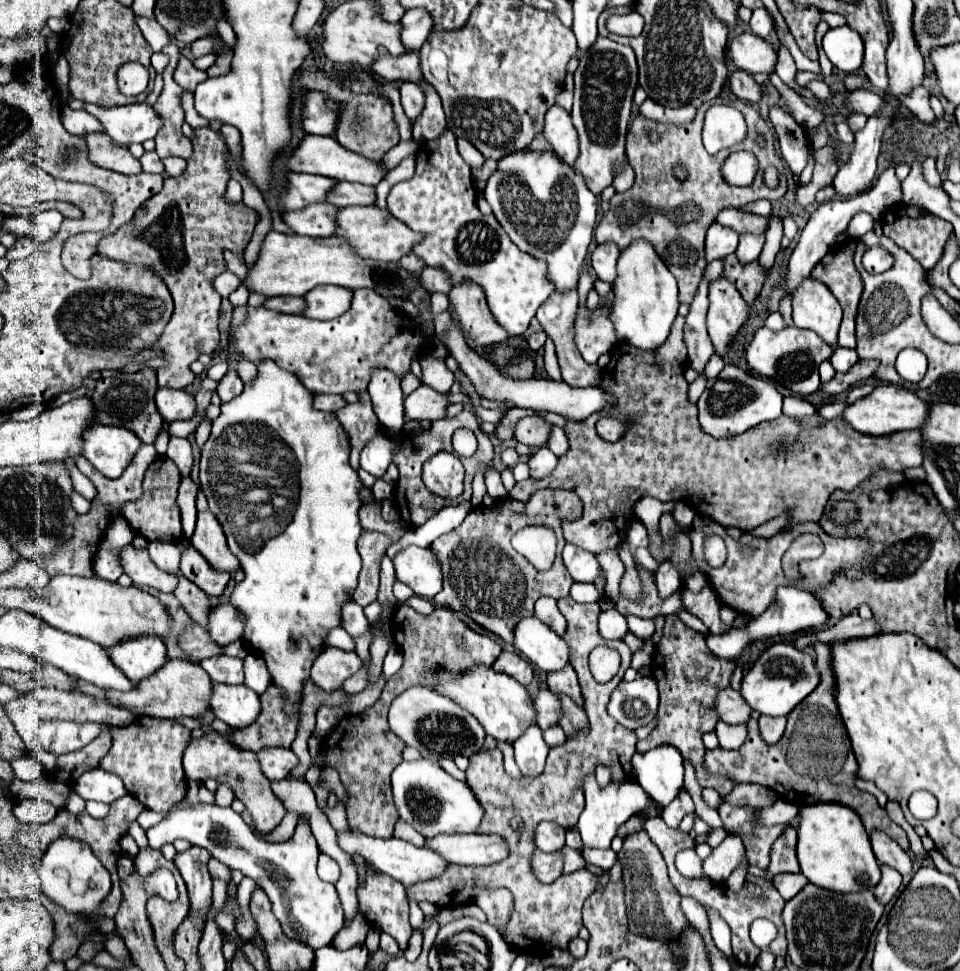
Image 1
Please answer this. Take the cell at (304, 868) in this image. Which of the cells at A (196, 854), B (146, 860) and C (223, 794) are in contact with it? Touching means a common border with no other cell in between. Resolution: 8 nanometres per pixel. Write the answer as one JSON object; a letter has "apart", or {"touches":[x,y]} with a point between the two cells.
{"A":{"touches":[203,848]},"B":{"touches":[154,848]},"C":{"touches":[222,806]}}

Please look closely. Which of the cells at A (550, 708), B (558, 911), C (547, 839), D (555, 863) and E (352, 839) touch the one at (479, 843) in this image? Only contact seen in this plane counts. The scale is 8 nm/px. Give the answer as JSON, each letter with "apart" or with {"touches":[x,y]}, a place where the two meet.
{"A":"apart","B":{"touches":[491,863]},"C":"apart","D":"apart","E":{"touches":[436,853]}}

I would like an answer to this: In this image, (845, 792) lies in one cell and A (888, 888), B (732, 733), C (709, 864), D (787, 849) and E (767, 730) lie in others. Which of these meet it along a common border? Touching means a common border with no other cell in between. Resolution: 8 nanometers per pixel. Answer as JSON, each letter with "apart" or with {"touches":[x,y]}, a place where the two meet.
{"A":"apart","B":{"touches":[741,745]},"C":"apart","D":"apart","E":{"touches":[765,741]}}

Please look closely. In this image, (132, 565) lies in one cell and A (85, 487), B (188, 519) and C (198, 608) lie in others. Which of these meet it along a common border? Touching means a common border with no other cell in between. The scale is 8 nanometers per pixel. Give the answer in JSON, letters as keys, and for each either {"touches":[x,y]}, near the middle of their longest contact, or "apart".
{"A":"apart","B":"apart","C":{"touches":[176,583]}}

